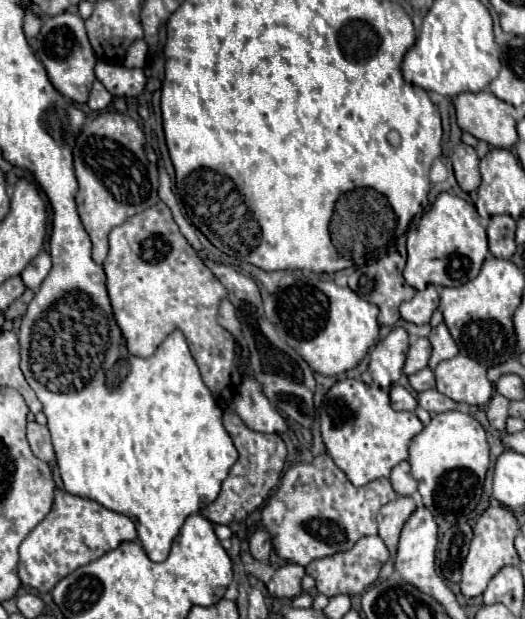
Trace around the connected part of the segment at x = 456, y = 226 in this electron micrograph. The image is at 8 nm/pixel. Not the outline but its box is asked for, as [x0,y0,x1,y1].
[403,193,488,289]

